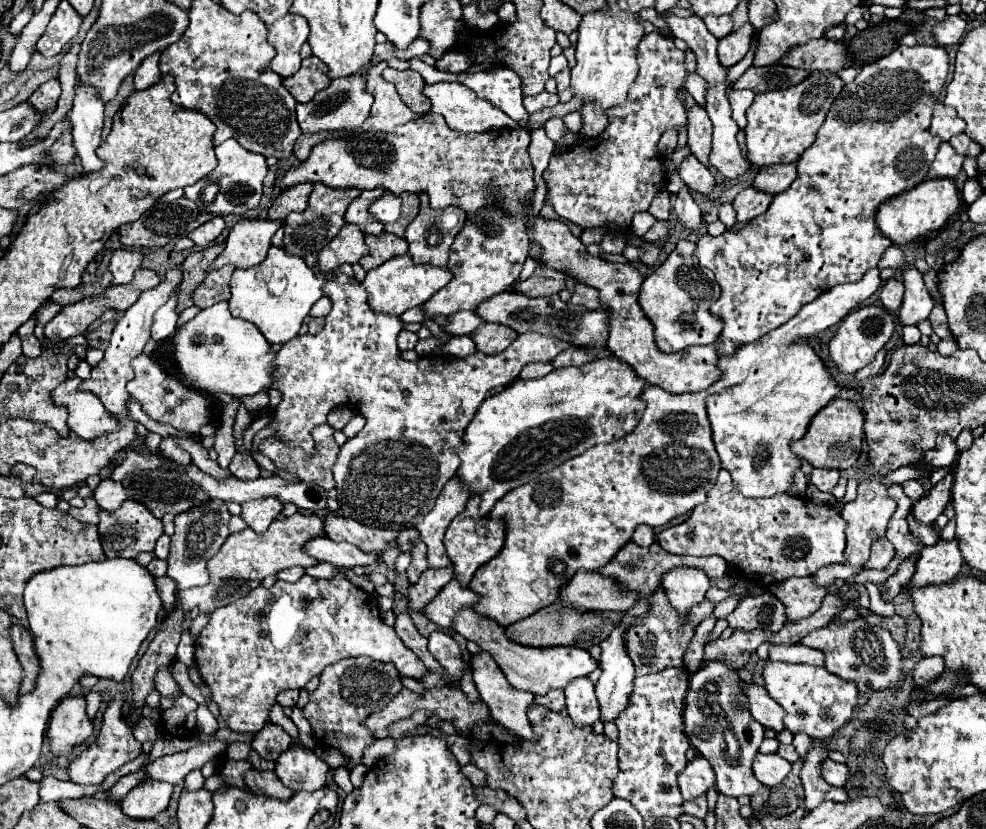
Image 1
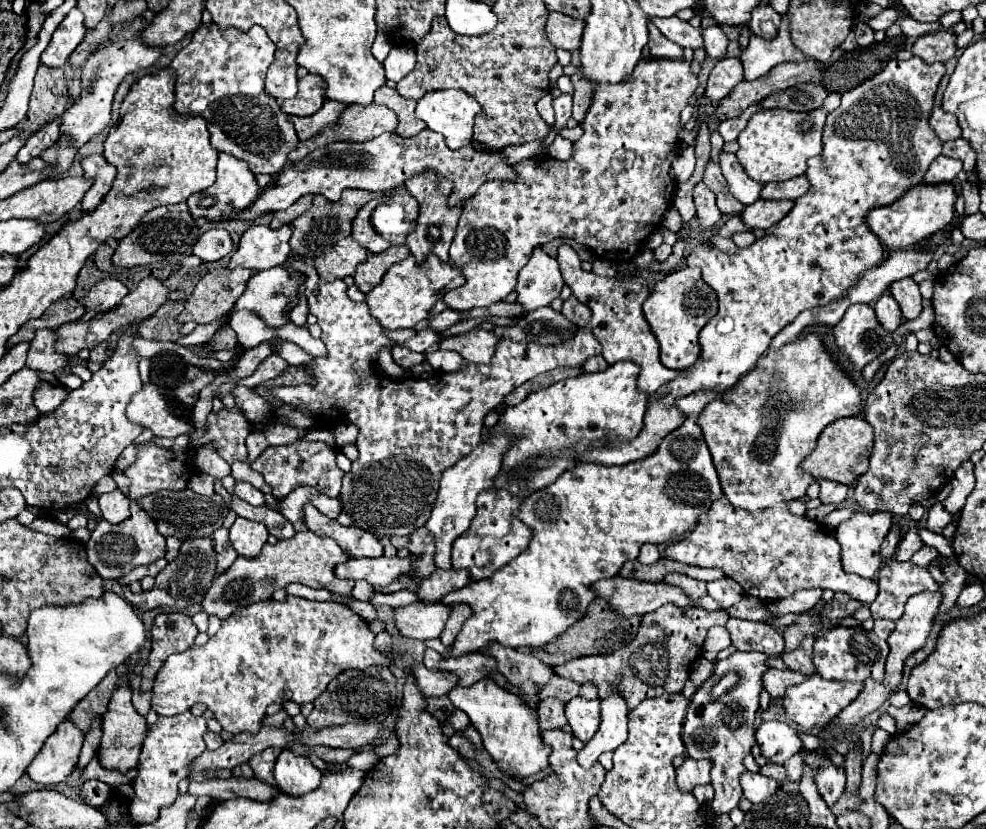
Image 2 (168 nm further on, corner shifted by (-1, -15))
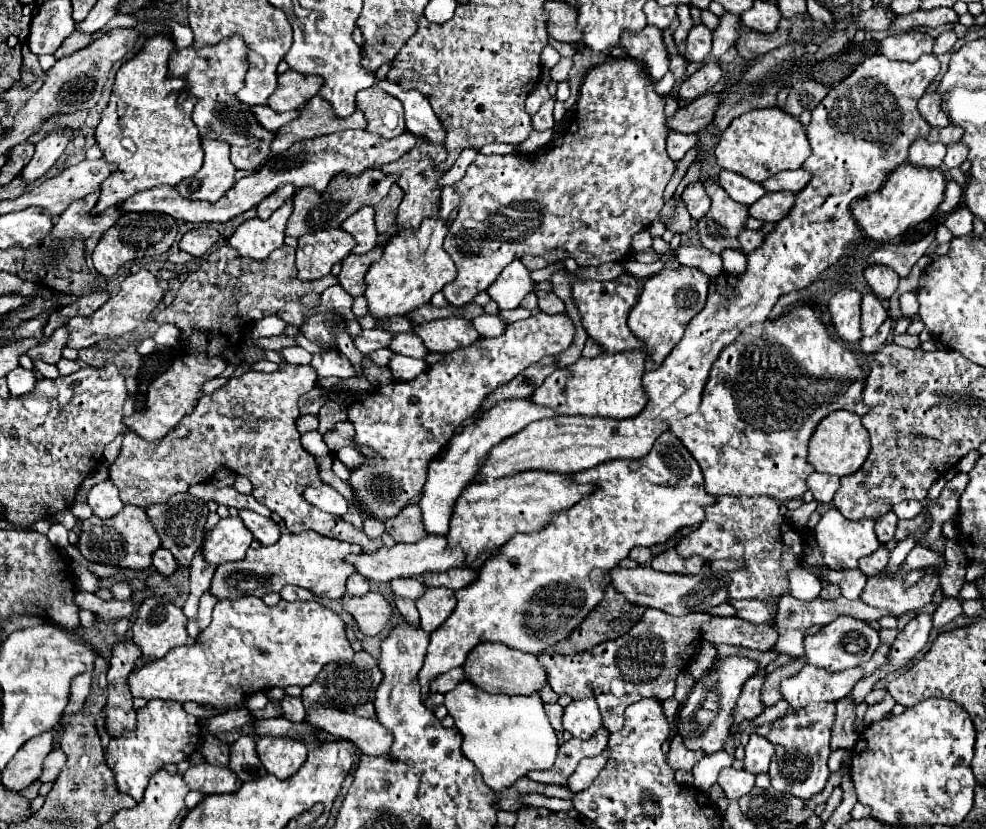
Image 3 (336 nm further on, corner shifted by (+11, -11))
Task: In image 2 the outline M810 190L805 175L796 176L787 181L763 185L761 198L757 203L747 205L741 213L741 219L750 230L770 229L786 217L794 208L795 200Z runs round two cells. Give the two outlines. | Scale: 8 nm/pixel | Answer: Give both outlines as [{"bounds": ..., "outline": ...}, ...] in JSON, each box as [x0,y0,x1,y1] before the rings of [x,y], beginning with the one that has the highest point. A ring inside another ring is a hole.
[{"bounds":[761,175,810,201],"outline":[[[805,175],[796,176],[787,181],[773,182],[763,185],[761,199],[795,201],[809,190],[810,183]]]},{"bounds":[741,200,795,230],"outline":[[[758,200],[757,203],[747,205],[741,213],[741,219],[750,230],[770,229],[773,225],[786,217],[794,208],[795,201],[791,200]]]}]

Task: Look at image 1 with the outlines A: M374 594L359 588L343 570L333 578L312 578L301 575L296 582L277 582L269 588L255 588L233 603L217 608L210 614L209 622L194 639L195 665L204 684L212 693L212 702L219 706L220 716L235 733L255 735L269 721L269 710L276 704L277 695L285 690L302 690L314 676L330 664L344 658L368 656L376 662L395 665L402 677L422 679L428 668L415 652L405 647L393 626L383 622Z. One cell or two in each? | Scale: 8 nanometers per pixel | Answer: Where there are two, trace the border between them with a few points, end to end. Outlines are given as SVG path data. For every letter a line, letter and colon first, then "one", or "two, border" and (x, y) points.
A: one

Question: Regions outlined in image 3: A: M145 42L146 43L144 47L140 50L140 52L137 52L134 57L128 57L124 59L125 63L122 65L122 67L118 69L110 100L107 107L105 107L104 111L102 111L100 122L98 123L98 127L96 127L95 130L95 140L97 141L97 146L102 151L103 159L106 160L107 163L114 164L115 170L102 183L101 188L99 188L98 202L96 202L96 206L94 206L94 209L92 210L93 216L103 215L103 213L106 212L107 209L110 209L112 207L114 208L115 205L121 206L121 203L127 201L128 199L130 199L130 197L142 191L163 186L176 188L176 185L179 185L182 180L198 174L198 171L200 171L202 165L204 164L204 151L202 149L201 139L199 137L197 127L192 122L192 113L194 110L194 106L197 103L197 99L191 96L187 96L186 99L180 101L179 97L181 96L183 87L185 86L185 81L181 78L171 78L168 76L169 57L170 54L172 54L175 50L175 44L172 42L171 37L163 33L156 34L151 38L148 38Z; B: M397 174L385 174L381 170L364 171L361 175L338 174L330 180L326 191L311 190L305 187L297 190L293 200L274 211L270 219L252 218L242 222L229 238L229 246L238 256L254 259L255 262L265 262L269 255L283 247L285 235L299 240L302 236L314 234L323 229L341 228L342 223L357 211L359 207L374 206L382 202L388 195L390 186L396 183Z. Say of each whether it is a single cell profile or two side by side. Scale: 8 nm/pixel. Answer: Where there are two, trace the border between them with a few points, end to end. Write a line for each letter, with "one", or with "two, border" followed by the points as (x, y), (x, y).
A: one
B: two, border (293, 200), (291, 213), (284, 227), (285, 234)

